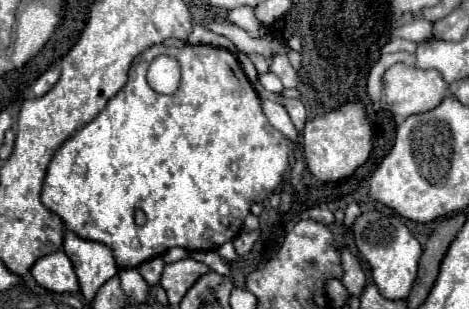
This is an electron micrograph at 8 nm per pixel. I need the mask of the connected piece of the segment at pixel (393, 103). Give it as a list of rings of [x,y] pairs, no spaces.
[[[395,64],[385,72],[385,94],[389,110],[401,118],[407,118],[411,114],[421,114],[439,106],[439,102],[449,94],[449,84],[439,70],[419,70],[417,66]]]

